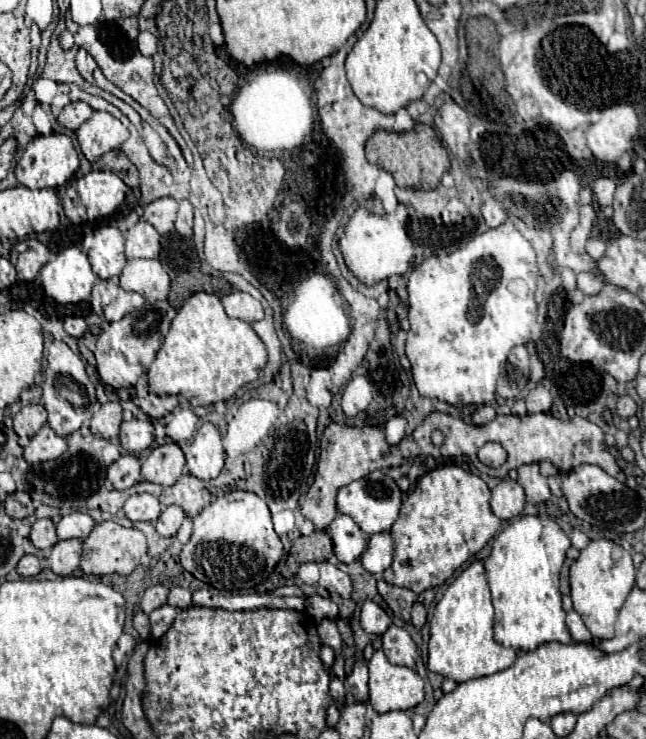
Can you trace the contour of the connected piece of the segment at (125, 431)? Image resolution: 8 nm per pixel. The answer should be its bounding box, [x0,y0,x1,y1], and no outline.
[119,419,155,451]

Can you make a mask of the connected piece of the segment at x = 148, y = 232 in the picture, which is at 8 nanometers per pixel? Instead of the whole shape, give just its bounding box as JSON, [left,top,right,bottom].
[125,219,161,262]

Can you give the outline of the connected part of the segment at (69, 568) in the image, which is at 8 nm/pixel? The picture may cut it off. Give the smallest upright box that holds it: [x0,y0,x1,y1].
[49,539,83,577]

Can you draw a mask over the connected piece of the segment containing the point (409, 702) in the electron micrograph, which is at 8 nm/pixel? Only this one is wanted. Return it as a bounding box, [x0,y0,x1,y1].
[369,651,425,713]

